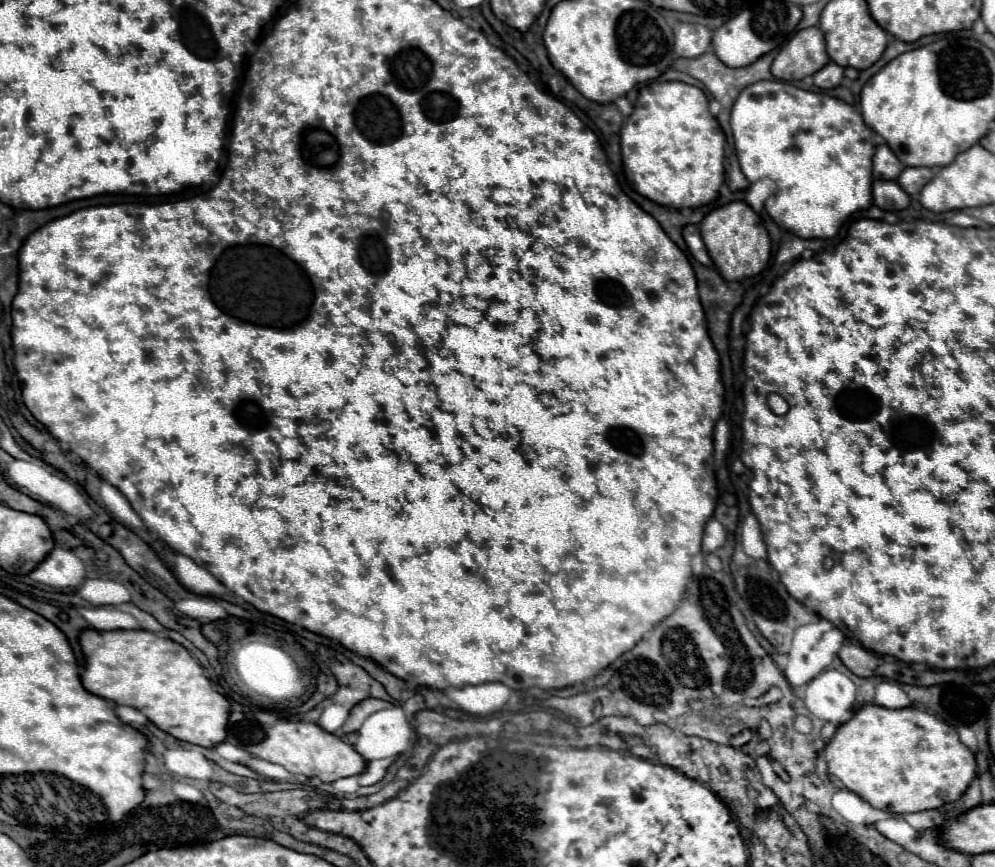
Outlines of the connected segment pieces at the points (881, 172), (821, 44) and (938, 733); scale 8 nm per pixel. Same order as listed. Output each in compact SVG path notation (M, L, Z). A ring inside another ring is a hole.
M879 145L873 155L873 177L881 181L895 181L901 171L903 165L895 153L887 145Z
M807 27L795 33L795 37L777 53L771 73L779 81L799 81L817 73L829 63L825 51L825 39L819 27Z
M863 705L849 721L837 727L835 735L825 743L821 757L827 763L827 773L837 777L845 789L857 791L861 799L891 815L937 809L957 801L977 777L975 755L959 741L957 731L921 707L885 709L879 705Z

